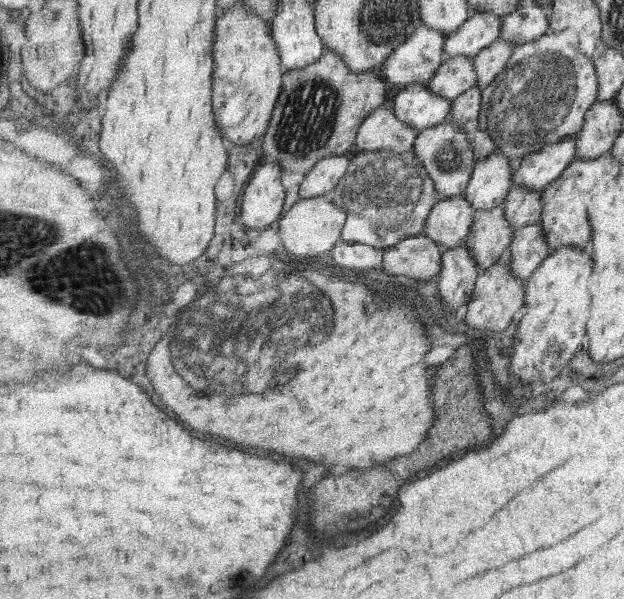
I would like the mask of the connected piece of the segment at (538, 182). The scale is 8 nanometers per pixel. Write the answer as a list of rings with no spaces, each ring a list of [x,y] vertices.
[[[579,133],[559,144],[549,145],[541,152],[531,153],[517,161],[514,184],[527,190],[542,192],[557,180],[578,156]]]

